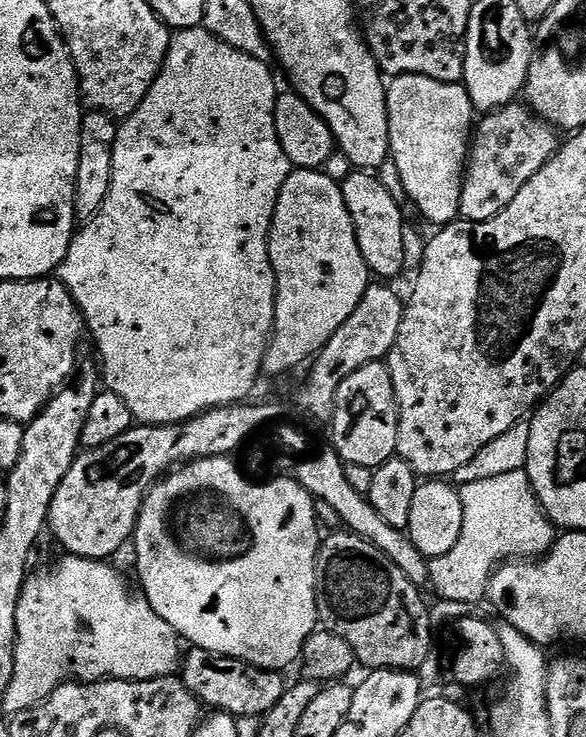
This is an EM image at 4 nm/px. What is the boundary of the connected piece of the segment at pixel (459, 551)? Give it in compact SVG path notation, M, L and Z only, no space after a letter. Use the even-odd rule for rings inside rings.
M527 471L461 484L458 491L462 502L458 542L445 556L437 556L429 563L428 579L438 595L456 604L476 604L487 597L492 573L501 564L543 556L556 543L558 529L544 513Z

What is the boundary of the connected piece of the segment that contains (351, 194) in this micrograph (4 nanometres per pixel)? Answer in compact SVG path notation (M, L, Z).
M354 170L339 186L369 273L381 281L392 282L404 268L404 212L395 194L376 176L379 175L368 170Z

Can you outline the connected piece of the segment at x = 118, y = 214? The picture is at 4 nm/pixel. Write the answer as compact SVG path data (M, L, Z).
M203 26L177 31L171 37L168 56L146 98L142 98L138 110L127 116L116 129L108 197L102 202L96 217L73 235L68 256L60 263L58 279L80 307L90 340L100 351L100 364L104 367L103 387L118 394L141 425L181 424L209 408L223 408L226 404L247 401L256 379L262 376L264 355L272 339L272 323L276 317L276 275L268 253L268 231L272 228L278 194L288 175L294 171L286 154L282 154L282 142L278 142L278 134L274 130L278 87L268 67L265 61L250 58L250 54L242 54L242 50L234 50Z

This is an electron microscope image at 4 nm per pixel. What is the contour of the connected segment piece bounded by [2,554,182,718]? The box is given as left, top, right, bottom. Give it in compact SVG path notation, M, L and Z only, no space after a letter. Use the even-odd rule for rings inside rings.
M67 554L61 555L61 557L61 560L57 564L52 564L49 568L40 568L37 572L35 569L22 586L22 594L18 598L18 610L16 611L16 661L14 662L14 678L10 678L10 686L6 690L6 694L2 697L5 712L3 712L3 715L5 717L10 718L22 710L38 706L59 684L65 682L153 680L154 678L173 675L181 667L182 648L180 652L180 644L182 645L182 637L176 633L174 626L170 626L170 622L166 622L166 618L162 618L150 607L143 595L136 594L136 596L132 596L127 582L111 568L111 563L103 560L87 560L81 556L69 556Z

